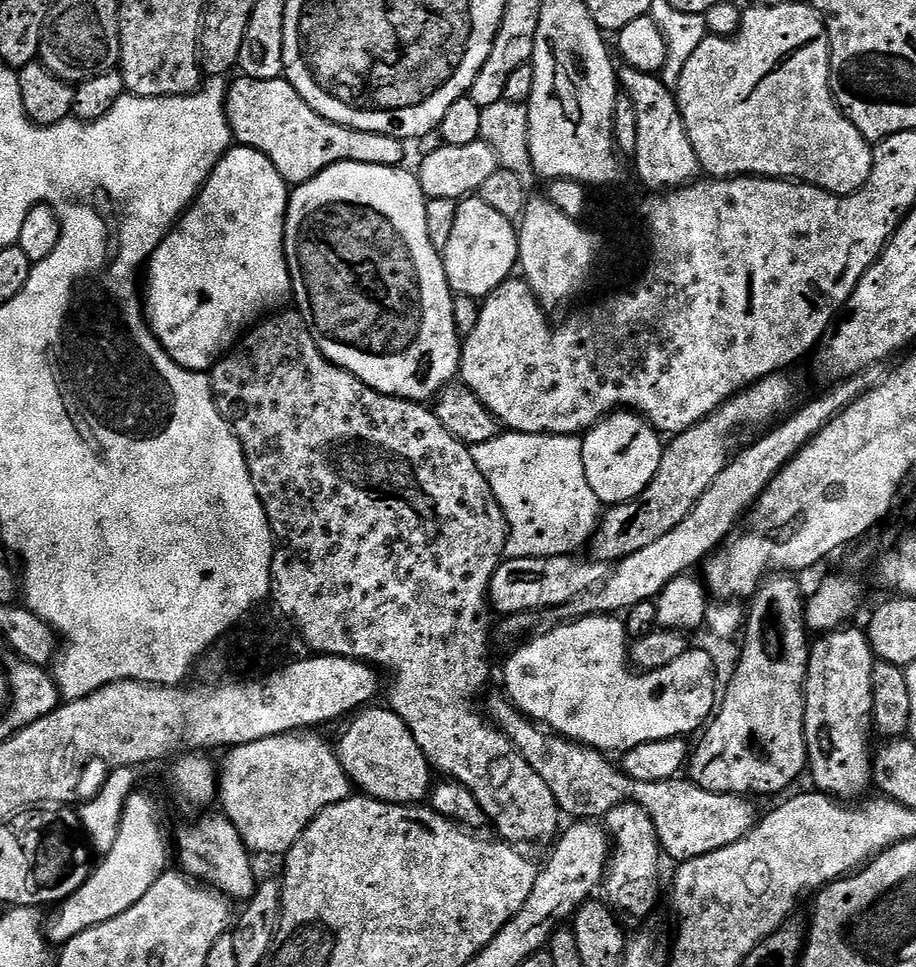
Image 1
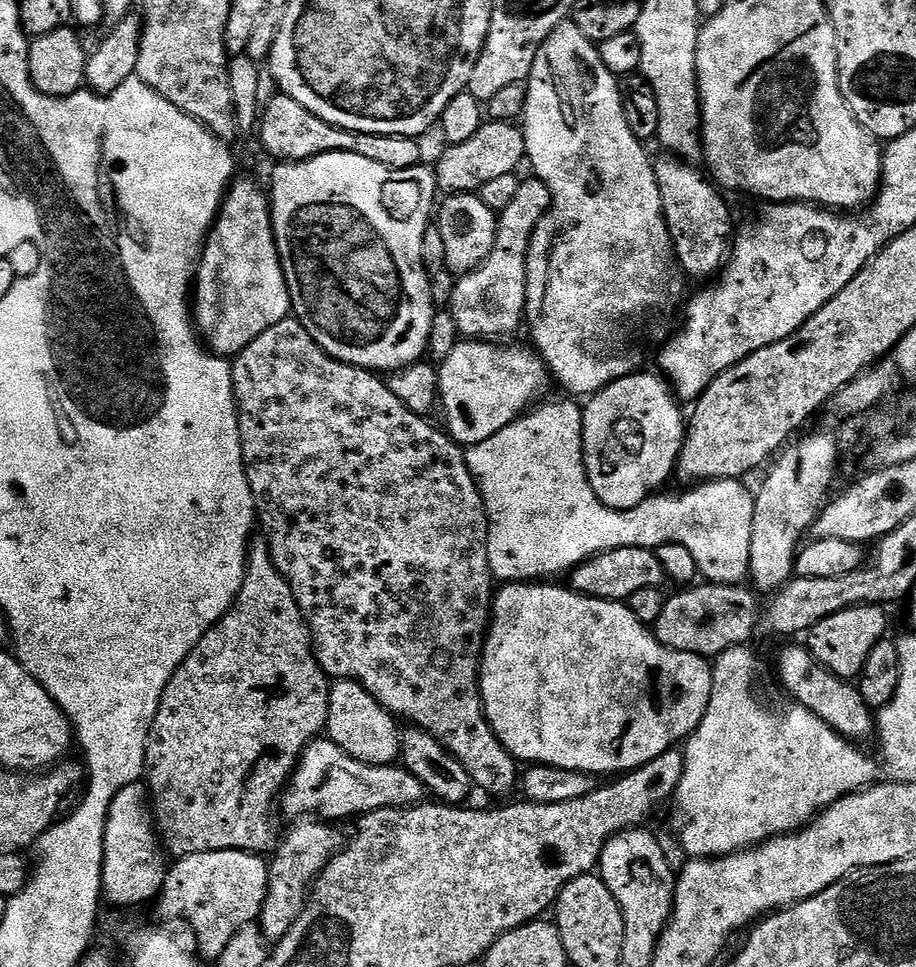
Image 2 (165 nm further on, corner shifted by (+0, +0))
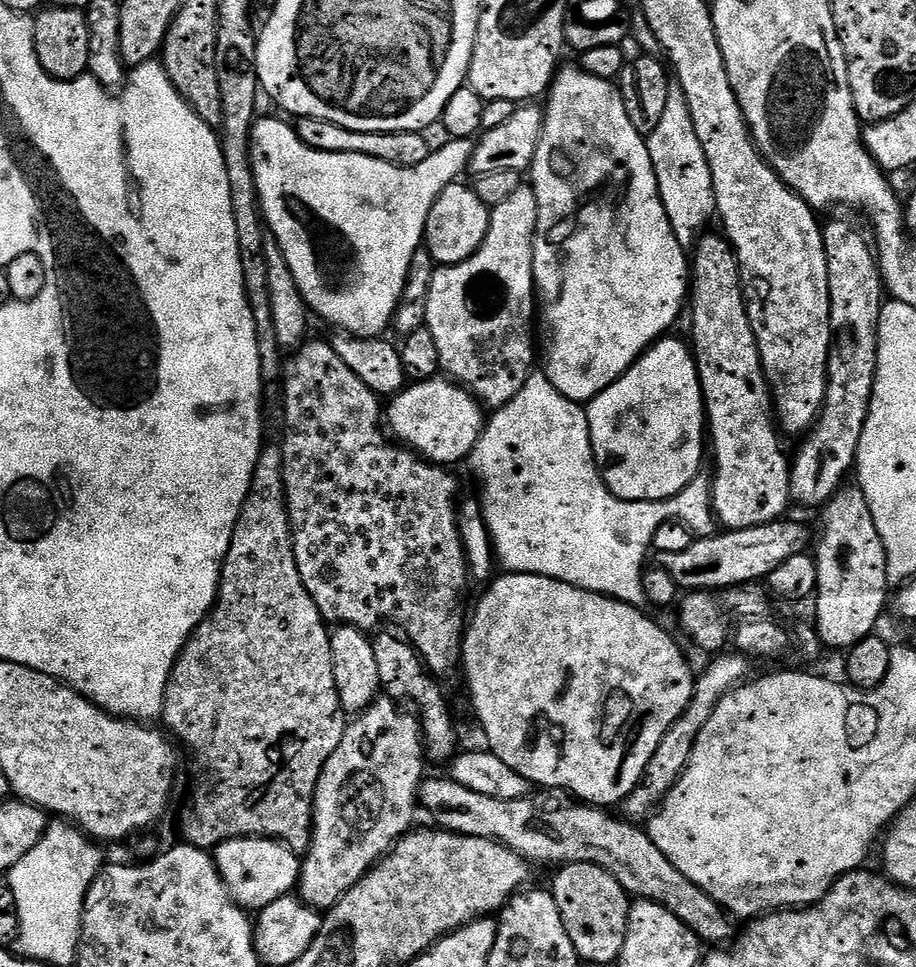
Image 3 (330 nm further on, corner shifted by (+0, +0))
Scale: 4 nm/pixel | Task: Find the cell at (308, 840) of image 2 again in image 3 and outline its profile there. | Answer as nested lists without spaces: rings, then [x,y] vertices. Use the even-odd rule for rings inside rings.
[[[377,698],[356,720],[345,727],[338,750],[330,754],[312,803],[312,844],[300,865],[299,899],[317,910],[332,908],[380,860],[391,852],[402,836],[413,831],[418,813],[420,786],[426,779],[426,753],[420,722],[391,698]]]

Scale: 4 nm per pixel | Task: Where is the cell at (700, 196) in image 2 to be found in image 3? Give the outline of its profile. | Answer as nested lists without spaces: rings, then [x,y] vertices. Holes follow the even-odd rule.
[[[701,235],[690,256],[690,312],[692,308],[692,340],[690,347],[696,358],[700,389],[704,395],[706,432],[710,437],[710,456],[716,459],[716,473],[711,473],[712,511],[725,529],[753,528],[781,519],[792,500],[790,456],[784,453],[776,437],[774,397],[770,391],[754,330],[750,326],[740,285],[740,263],[736,252],[723,235]]]

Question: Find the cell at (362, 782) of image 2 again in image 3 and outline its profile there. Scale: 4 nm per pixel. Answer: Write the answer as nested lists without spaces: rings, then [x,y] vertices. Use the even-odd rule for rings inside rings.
[[[450,778],[425,779],[420,786],[418,804],[437,820],[435,823],[443,831],[496,840],[533,865],[598,866],[610,873],[629,897],[652,900],[670,910],[670,914],[681,920],[705,945],[724,946],[733,939],[733,921],[729,913],[714,902],[710,894],[694,886],[694,882],[690,882],[690,878],[686,878],[686,874],[682,874],[682,870],[678,870],[678,866],[674,866],[674,862],[670,862],[670,858],[654,846],[643,827],[624,818],[615,820],[604,813],[607,811],[603,807],[577,802],[571,795],[553,794],[548,790],[540,790],[518,800],[489,798],[487,794],[477,794],[474,790],[458,786]]]

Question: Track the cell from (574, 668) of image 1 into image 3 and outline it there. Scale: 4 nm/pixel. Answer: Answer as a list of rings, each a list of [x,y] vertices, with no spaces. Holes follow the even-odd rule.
[[[500,574],[487,585],[488,593],[476,604],[476,613],[471,613],[466,624],[464,647],[462,649],[462,673],[468,679],[468,692],[472,695],[472,708],[480,719],[480,728],[488,739],[487,751],[492,752],[510,770],[522,774],[533,786],[544,790],[563,790],[571,794],[577,801],[593,806],[619,805],[628,799],[628,795],[637,788],[650,766],[650,758],[654,758],[654,750],[666,738],[670,726],[690,706],[690,698],[694,694],[696,676],[688,665],[682,649],[676,640],[660,624],[655,624],[646,611],[634,605],[624,604],[597,592],[587,592],[578,586],[570,586],[566,582],[558,582],[554,578],[535,576],[534,574]]]

